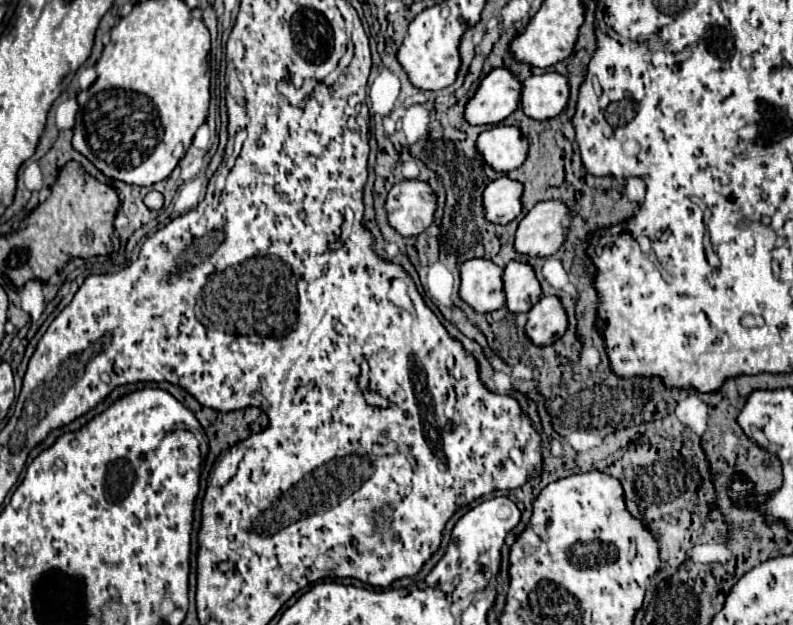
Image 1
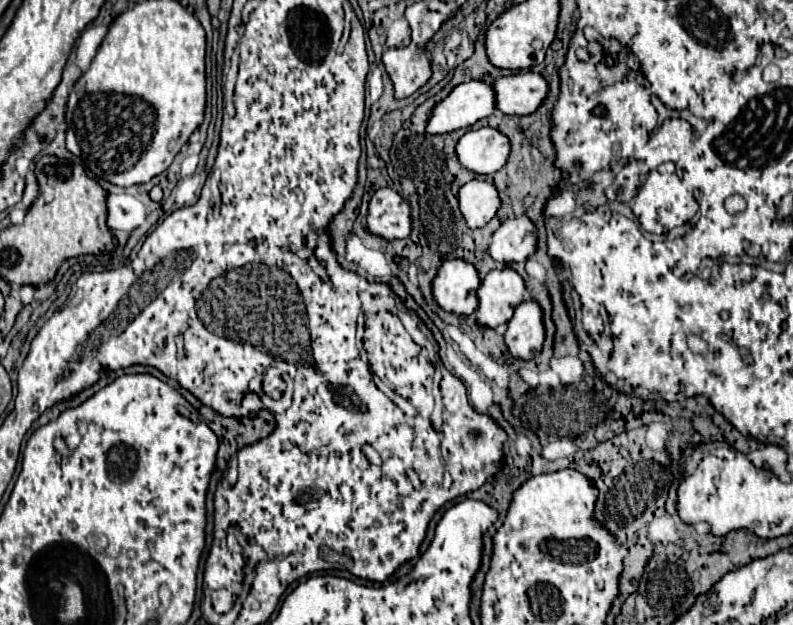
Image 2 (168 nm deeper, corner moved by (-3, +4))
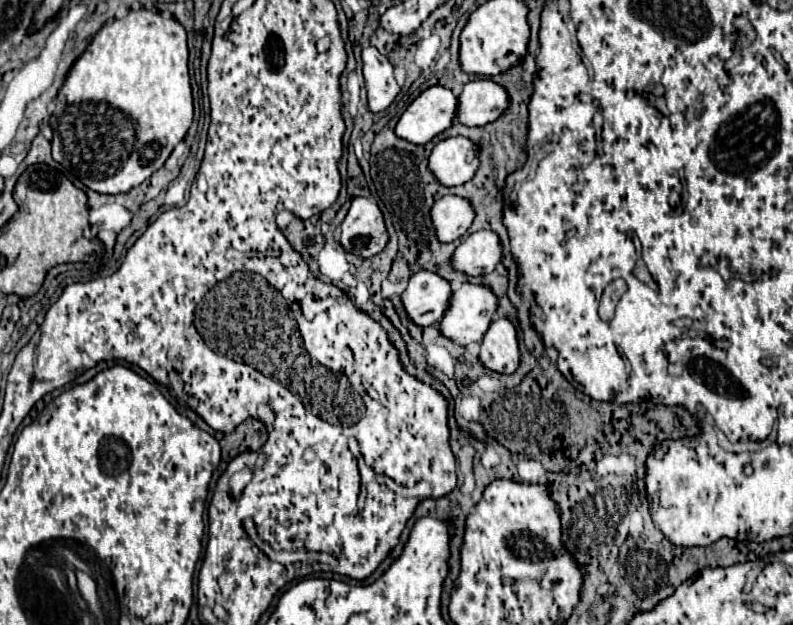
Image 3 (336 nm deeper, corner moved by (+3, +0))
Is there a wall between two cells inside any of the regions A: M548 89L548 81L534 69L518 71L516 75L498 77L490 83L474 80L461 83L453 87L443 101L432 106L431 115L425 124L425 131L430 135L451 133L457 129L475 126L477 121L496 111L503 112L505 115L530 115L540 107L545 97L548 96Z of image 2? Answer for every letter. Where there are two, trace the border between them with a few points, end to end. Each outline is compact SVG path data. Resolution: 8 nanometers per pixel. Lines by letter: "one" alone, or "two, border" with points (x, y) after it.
A: two, border (490, 83), (494, 92), (495, 108), (497, 110)

